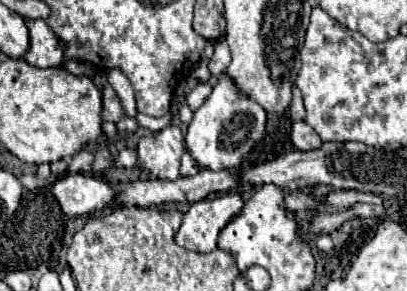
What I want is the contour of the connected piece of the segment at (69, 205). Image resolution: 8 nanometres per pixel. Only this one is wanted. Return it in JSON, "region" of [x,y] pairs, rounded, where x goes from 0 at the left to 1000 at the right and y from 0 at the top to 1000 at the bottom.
{"region":[[[160,601],[130,636],[130,677],[165,746],[194,746],[253,718],[283,670],[283,643],[209,601]]]}

